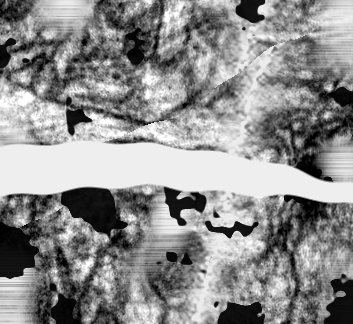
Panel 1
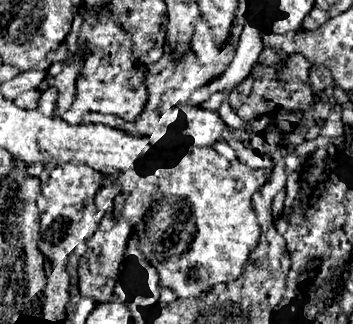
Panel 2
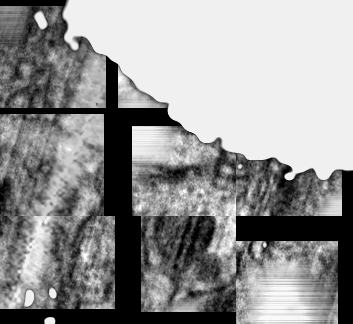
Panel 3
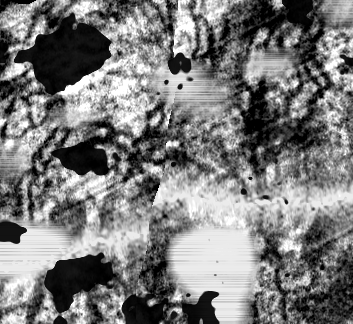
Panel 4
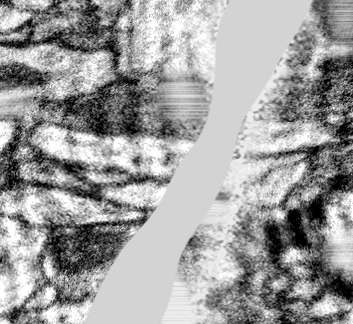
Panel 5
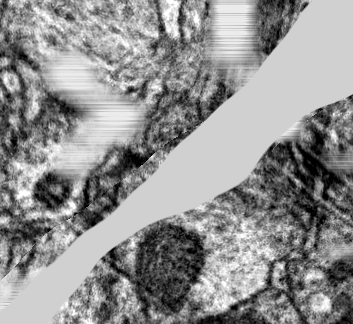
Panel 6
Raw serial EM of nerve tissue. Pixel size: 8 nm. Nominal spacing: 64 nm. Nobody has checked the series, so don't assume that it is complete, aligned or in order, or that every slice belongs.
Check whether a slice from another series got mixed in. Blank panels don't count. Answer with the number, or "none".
5

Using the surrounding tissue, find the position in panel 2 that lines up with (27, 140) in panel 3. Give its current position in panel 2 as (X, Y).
(35, 138)

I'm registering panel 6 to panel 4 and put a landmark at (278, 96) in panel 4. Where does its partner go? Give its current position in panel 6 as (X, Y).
(319, 120)

